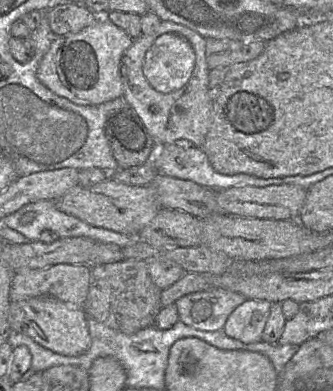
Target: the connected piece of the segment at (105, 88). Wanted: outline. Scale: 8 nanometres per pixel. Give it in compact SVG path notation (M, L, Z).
M98 16L96 21L78 33L55 37L47 53L42 58L37 78L54 94L83 106L99 105L123 96L120 62L132 39L124 30L109 21L106 16Z

